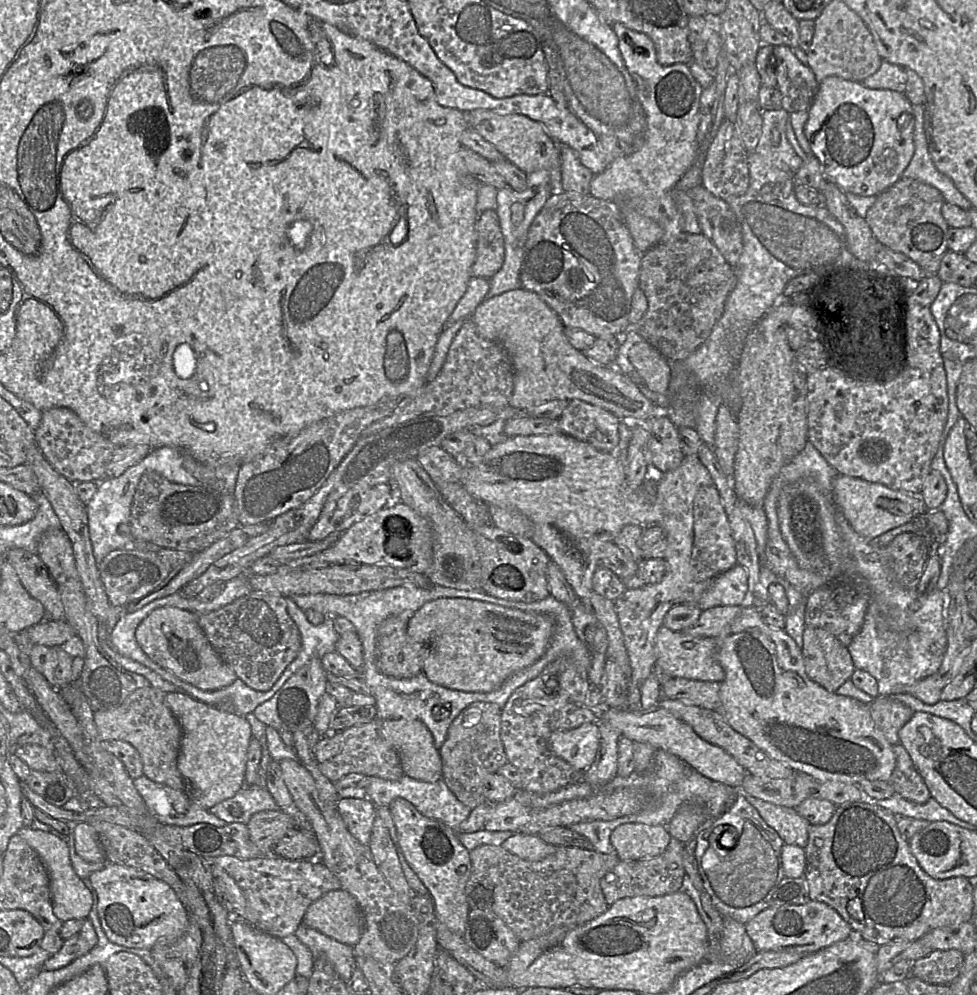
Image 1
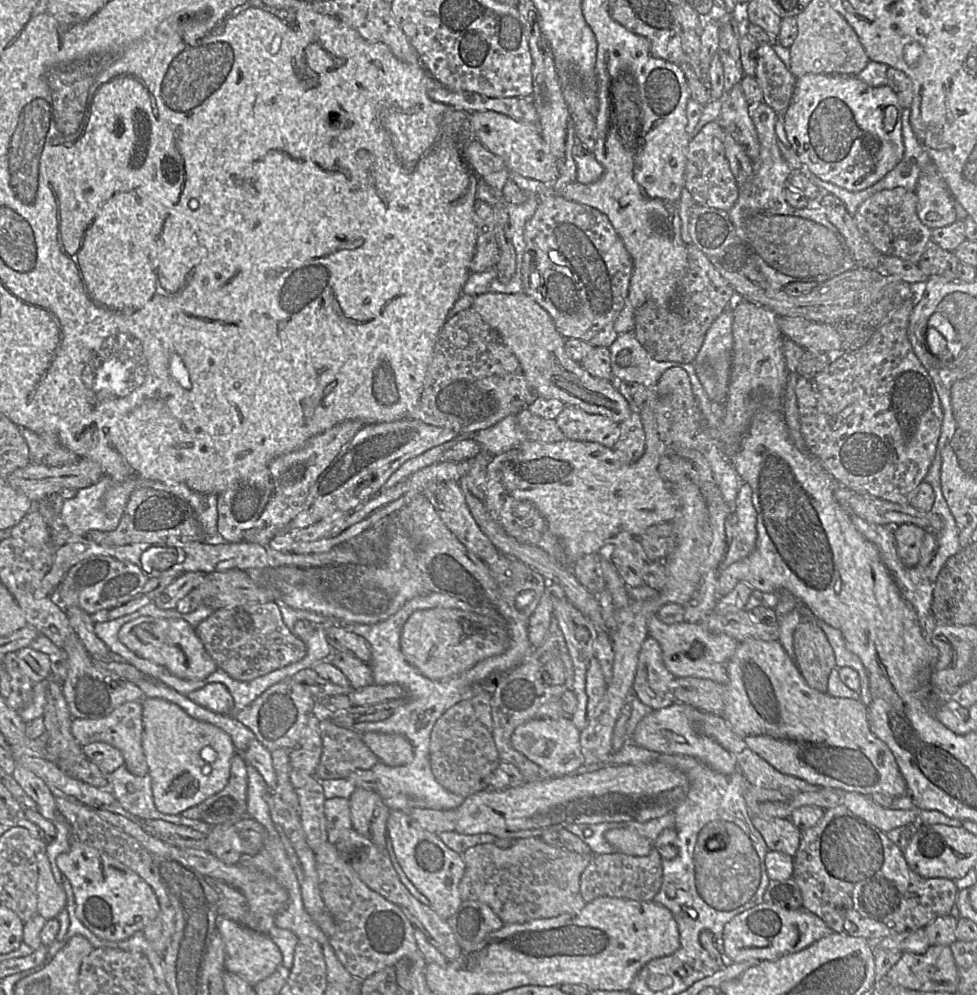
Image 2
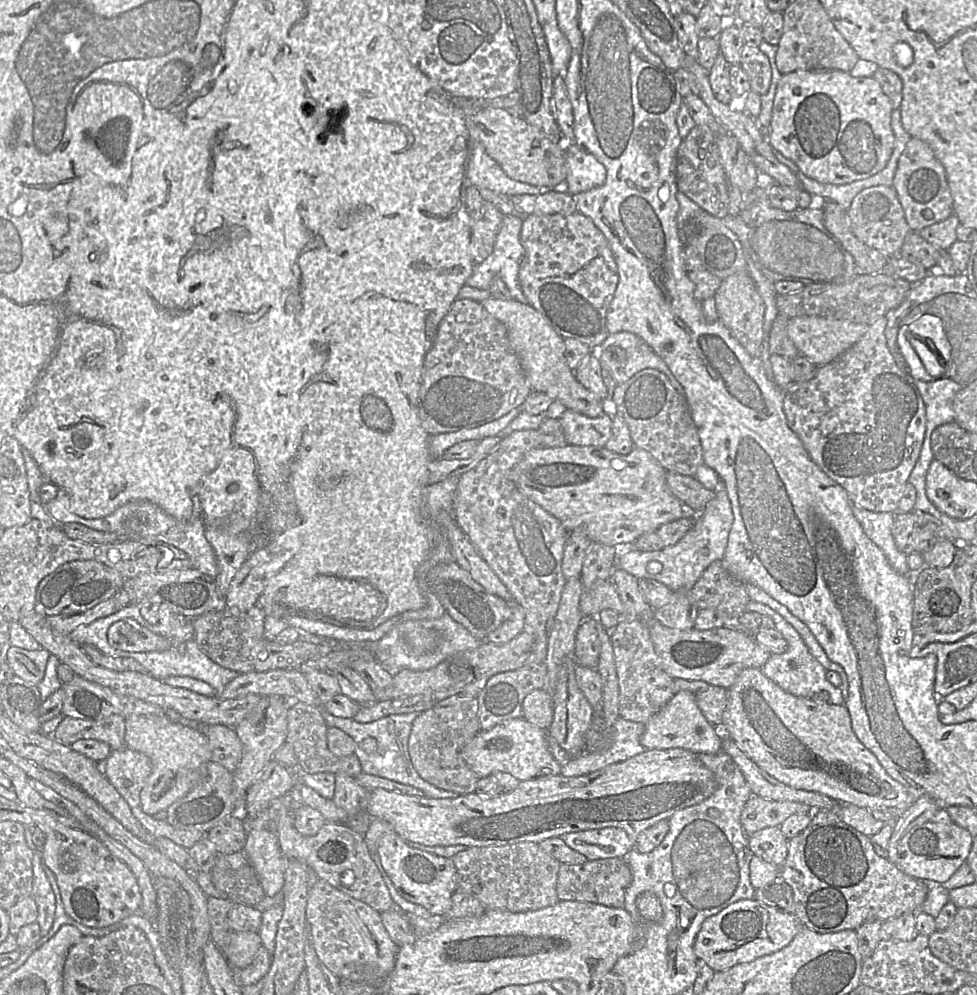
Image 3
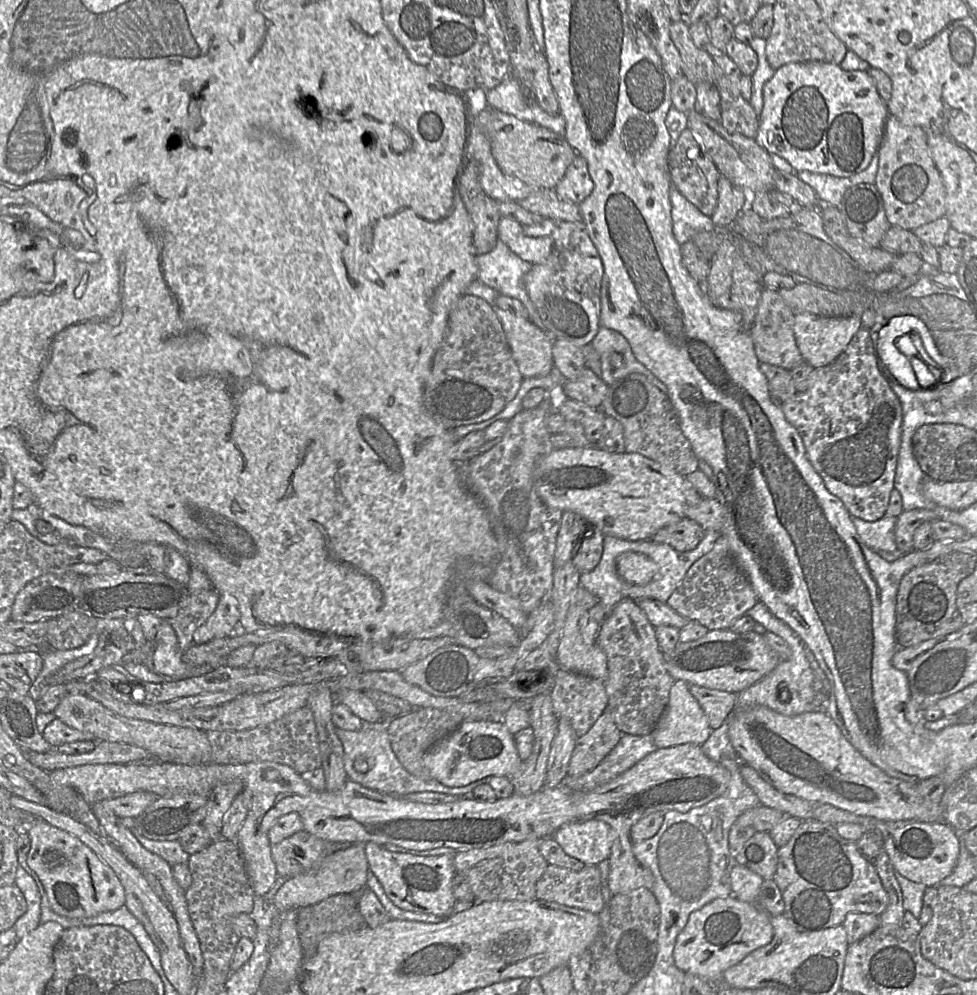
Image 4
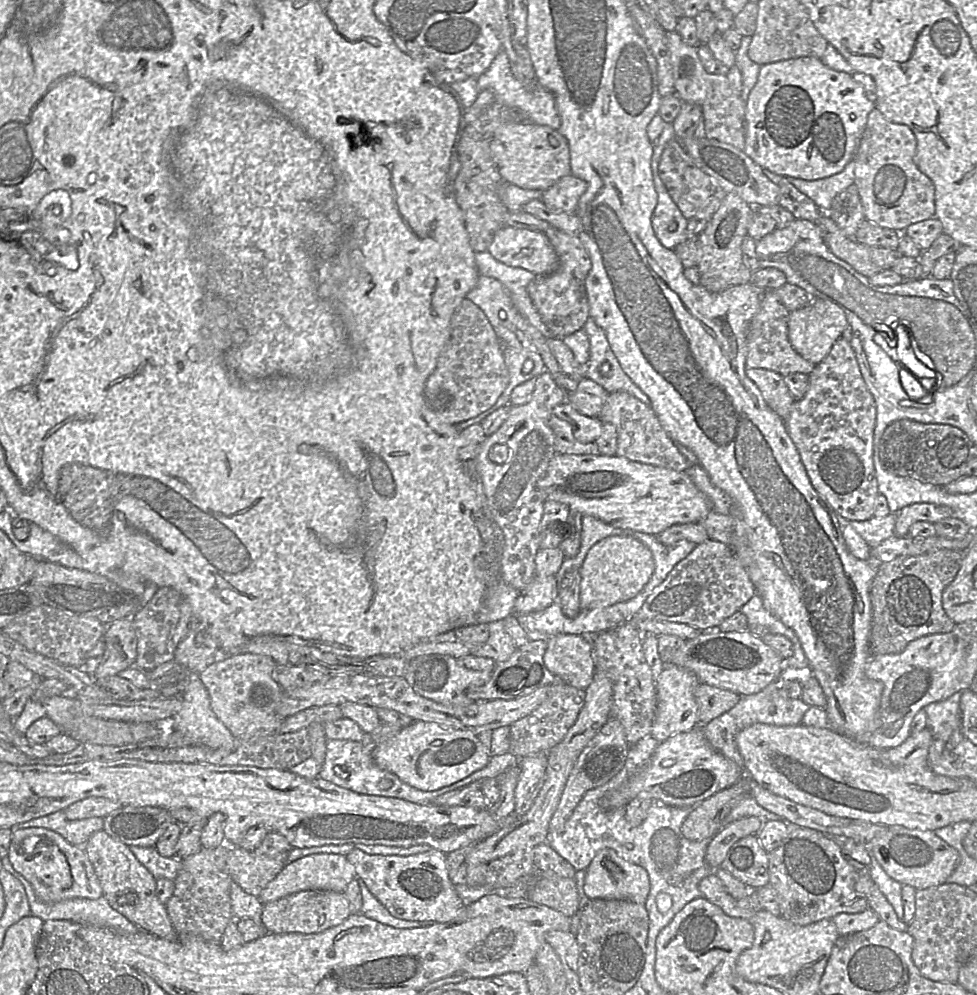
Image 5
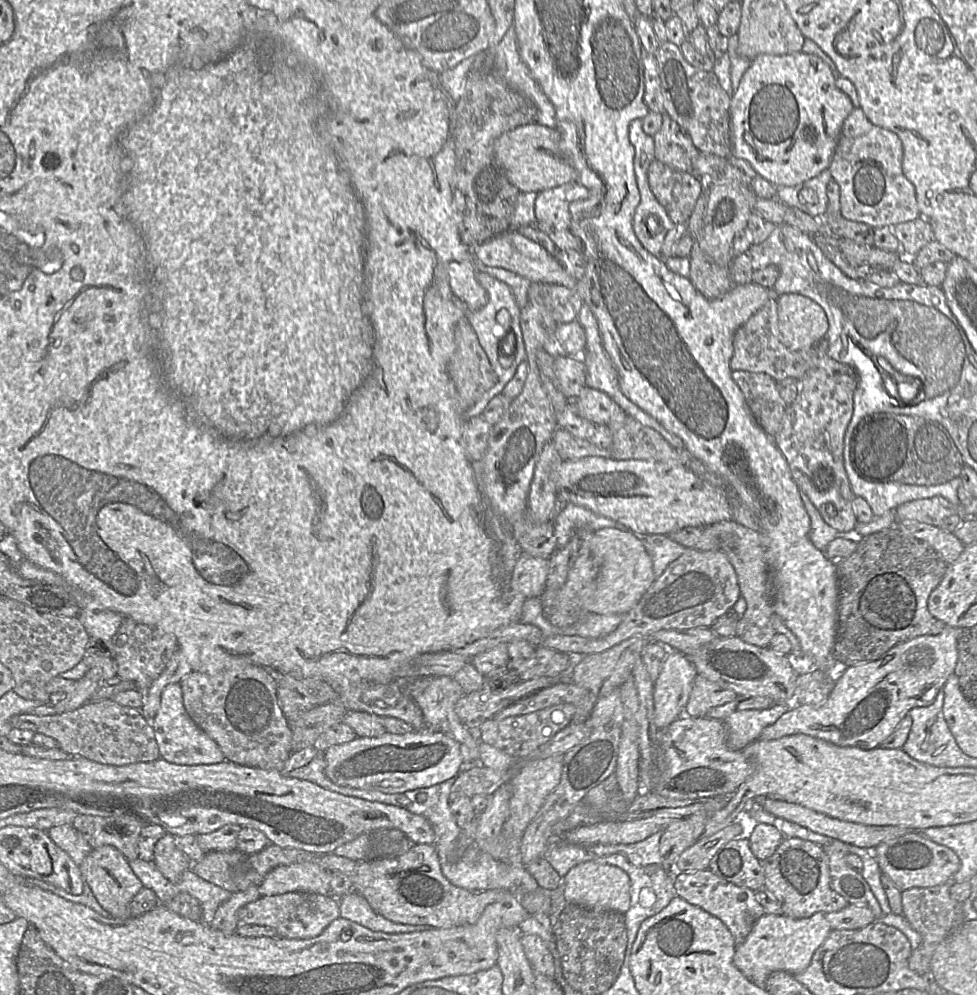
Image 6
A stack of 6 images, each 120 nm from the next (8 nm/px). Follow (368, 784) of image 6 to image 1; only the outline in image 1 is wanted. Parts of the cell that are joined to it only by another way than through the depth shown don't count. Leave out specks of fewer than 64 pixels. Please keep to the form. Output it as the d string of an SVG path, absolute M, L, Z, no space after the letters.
M585 723L571 730L559 730L548 740L551 752L579 771L585 771L595 760L600 746L600 731L596 723Z

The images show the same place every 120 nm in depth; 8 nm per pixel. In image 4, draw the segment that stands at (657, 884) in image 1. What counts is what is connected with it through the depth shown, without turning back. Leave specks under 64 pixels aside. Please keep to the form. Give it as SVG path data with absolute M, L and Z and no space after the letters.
M605 860L599 866L585 866L578 872L548 865L544 874L536 884L536 899L599 914L605 908L610 897L607 895L607 888L605 886L605 881L609 873L607 862Z

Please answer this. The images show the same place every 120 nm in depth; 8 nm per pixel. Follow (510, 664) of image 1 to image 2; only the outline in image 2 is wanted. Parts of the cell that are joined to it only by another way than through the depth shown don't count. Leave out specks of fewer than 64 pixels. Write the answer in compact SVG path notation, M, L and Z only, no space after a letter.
M437 607L412 613L402 628L400 645L408 663L424 677L441 682L463 674L487 658L504 653L510 646L510 633L506 621L496 621L488 616L460 608Z

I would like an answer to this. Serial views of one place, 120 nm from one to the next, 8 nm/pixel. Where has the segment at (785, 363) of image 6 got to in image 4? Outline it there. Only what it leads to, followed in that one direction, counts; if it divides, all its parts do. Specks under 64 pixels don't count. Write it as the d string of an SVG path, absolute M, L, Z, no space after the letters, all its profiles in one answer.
M767 288L762 290L756 316L750 328L755 354L760 363L779 366L790 371L804 361L794 337L794 317L778 291Z

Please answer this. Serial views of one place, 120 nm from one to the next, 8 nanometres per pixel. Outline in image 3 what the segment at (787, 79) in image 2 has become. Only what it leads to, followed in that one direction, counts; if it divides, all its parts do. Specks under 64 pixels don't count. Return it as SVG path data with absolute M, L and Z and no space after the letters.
M745 43L740 54L740 66L748 76L752 91L759 95L768 92L772 83L772 67L758 46Z

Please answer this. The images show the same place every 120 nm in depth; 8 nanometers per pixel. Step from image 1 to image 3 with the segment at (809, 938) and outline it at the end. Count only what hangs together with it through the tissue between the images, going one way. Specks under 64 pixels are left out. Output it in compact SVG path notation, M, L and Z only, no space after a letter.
M753 899L739 900L707 918L696 937L694 952L715 972L751 962L786 947L802 927L793 914L785 914Z

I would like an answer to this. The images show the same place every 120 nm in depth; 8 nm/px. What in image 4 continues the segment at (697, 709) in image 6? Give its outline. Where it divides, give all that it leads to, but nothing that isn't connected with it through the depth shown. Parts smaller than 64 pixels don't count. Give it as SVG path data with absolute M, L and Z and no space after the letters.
M689 684L689 690L698 701L712 730L721 726L726 717L735 709L736 693L695 684Z

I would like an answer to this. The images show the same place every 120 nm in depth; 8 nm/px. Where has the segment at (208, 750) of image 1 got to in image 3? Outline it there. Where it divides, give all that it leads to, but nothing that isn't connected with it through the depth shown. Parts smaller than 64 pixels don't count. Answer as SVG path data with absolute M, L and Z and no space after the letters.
M165 714L129 717L126 723L126 747L148 756L152 772L140 801L144 813L155 816L183 798L193 787L197 772L210 762L206 736L196 728L171 721Z

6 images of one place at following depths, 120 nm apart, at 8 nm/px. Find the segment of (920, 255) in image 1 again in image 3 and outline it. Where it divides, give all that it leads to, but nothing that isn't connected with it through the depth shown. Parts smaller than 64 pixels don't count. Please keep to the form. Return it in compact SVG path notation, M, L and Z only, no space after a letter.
M872 186L861 190L847 209L853 234L867 246L880 250L887 255L898 253L911 228L907 224L904 211L892 186Z

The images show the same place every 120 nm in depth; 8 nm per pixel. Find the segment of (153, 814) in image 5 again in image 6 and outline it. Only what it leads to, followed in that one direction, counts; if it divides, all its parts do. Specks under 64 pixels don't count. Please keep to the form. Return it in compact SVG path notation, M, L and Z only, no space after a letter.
M79 814L75 817L71 825L82 833L91 846L91 849L96 849L104 845L114 846L129 862L136 858L152 861L155 844L166 834L161 826L148 824L134 815L94 816Z

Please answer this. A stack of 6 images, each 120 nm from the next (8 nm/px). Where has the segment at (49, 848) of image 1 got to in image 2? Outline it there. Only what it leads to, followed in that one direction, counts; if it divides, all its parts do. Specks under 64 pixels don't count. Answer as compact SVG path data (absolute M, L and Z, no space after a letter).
M45 851L38 855L39 877L37 883L38 913L46 921L55 919L57 915L66 907L67 895L52 871L50 860Z

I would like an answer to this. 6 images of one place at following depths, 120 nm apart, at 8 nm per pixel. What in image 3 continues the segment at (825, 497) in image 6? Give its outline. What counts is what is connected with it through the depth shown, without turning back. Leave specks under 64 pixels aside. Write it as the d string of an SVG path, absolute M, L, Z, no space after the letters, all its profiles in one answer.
M886 317L875 320L868 326L866 334L849 350L843 353L836 360L822 366L813 379L804 383L791 384L791 387L784 390L783 409L789 427L798 435L810 458L827 474L832 480L842 486L848 493L851 504L873 512L896 513L900 499L903 496L910 474L915 467L926 436L926 406L917 387L917 380L909 373L908 367L899 350L893 353L885 336L887 325Z

